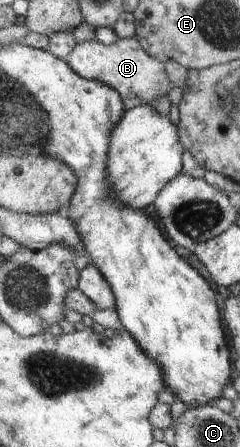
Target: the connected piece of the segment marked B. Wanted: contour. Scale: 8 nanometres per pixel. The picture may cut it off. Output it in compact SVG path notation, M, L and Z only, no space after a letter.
M135 37L119 39L115 44L104 45L96 41L77 44L76 48L68 58L68 64L80 76L88 80L96 80L117 90L122 98L139 98L142 105L148 105L158 96L167 96L172 90L174 84L168 72L164 61L159 61L151 54L146 53L140 42Z

